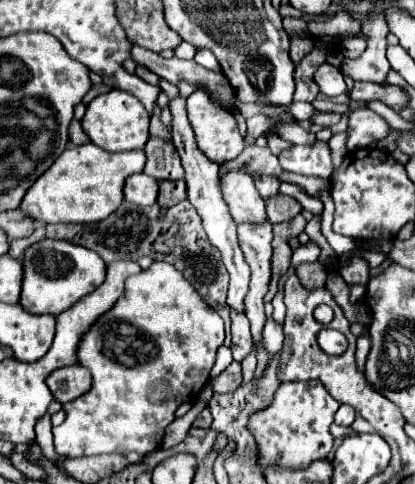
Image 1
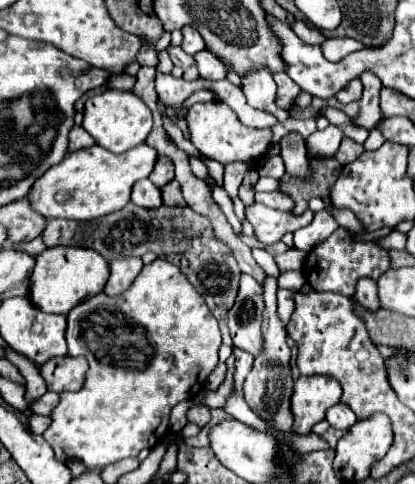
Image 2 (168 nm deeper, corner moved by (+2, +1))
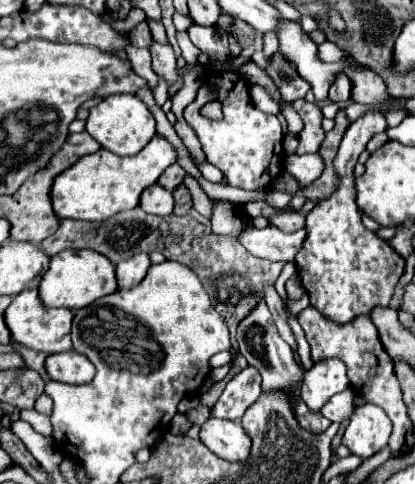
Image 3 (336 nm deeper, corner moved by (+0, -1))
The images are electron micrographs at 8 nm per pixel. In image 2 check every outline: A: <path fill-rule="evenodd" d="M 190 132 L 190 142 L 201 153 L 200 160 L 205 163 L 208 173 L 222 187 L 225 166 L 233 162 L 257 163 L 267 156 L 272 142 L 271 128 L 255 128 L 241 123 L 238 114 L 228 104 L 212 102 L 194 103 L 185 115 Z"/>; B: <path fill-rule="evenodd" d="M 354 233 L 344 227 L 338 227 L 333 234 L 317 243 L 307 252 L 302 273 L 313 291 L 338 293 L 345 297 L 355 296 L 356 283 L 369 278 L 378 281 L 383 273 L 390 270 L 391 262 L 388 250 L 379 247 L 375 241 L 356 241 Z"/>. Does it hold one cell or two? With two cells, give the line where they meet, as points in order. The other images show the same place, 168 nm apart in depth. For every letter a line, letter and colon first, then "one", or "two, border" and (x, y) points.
A: two, border (201, 155), (204, 154), (215, 159), (224, 166)
B: one

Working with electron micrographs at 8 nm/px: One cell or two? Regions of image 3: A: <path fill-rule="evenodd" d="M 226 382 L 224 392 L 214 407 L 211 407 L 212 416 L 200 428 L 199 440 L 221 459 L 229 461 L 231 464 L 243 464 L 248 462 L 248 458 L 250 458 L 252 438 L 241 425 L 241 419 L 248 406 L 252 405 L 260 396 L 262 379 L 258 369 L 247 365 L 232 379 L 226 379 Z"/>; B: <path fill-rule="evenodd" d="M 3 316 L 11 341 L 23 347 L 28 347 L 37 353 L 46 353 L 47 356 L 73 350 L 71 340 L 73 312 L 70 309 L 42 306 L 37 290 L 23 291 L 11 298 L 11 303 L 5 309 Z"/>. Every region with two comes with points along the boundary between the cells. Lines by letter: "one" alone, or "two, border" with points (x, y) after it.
A: two, border (212, 416), (226, 419), (240, 422)
B: one

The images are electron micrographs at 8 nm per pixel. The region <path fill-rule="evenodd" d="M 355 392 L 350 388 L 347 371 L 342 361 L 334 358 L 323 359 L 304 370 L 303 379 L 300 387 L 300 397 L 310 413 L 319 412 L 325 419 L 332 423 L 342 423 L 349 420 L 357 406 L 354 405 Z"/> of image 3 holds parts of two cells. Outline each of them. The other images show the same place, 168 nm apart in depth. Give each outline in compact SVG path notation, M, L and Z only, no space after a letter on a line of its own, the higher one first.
M334 358L323 359L304 370L300 397L308 405L310 413L317 413L332 396L349 388L344 363Z
M349 388L332 396L326 405L320 410L320 414L332 423L342 423L349 420L357 406L354 405L355 392Z

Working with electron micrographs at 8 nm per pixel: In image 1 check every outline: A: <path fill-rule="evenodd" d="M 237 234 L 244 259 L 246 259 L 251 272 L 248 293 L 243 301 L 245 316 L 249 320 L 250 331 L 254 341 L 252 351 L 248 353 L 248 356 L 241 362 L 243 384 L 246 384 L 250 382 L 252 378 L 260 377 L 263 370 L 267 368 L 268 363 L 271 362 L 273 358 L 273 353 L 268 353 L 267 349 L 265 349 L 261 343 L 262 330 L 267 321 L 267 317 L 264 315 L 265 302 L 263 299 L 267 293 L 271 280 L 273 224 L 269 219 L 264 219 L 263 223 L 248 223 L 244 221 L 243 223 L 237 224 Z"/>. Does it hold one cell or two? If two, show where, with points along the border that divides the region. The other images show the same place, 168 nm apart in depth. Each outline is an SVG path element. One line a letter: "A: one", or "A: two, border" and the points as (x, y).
A: two, border (254, 341), (256, 344), (255, 376)

